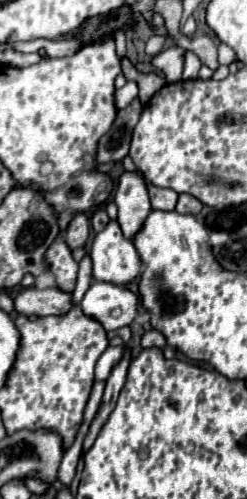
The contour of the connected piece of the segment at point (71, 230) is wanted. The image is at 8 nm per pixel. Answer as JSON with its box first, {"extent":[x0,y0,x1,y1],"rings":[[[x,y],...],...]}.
{"extent":[65,213,89,249],"rings":[[[77,213],[73,215],[67,233],[65,233],[65,243],[75,249],[75,247],[83,247],[85,241],[89,237],[89,217],[85,213]]]}

